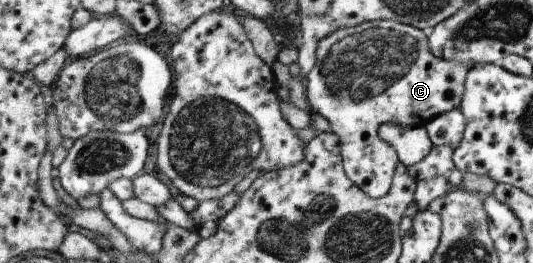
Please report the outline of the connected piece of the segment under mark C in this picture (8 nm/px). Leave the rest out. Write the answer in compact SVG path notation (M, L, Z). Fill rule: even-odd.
M394 20L369 21L339 29L319 43L315 66L305 79L306 95L311 109L326 118L331 131L340 138L349 178L369 196L380 199L391 190L401 164L394 146L381 139L382 125L427 126L439 115L460 108L466 93L467 75L474 65L476 61L457 64L434 55L429 37L420 28Z

